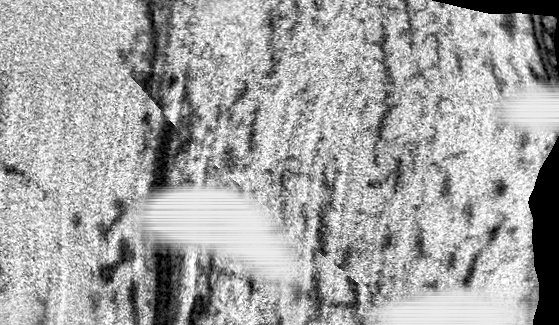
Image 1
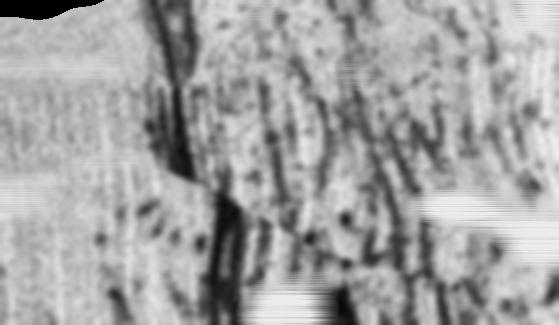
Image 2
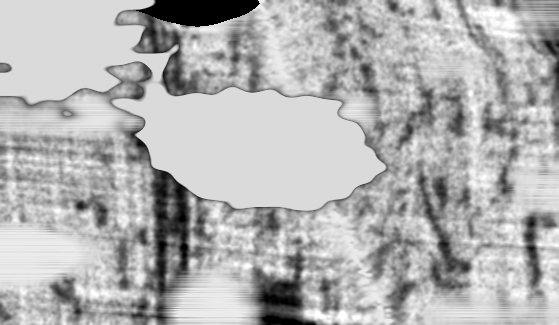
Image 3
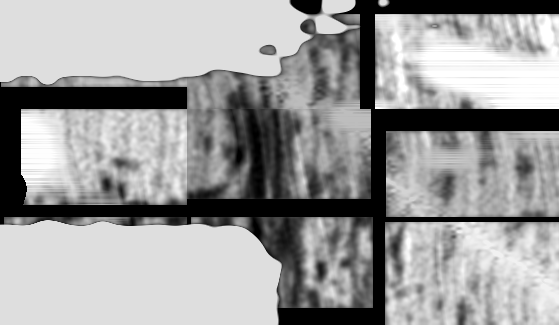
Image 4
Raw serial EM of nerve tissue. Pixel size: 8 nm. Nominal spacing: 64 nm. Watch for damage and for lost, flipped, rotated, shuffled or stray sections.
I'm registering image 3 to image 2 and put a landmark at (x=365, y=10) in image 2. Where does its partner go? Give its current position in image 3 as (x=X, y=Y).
(x=358, y=12)

